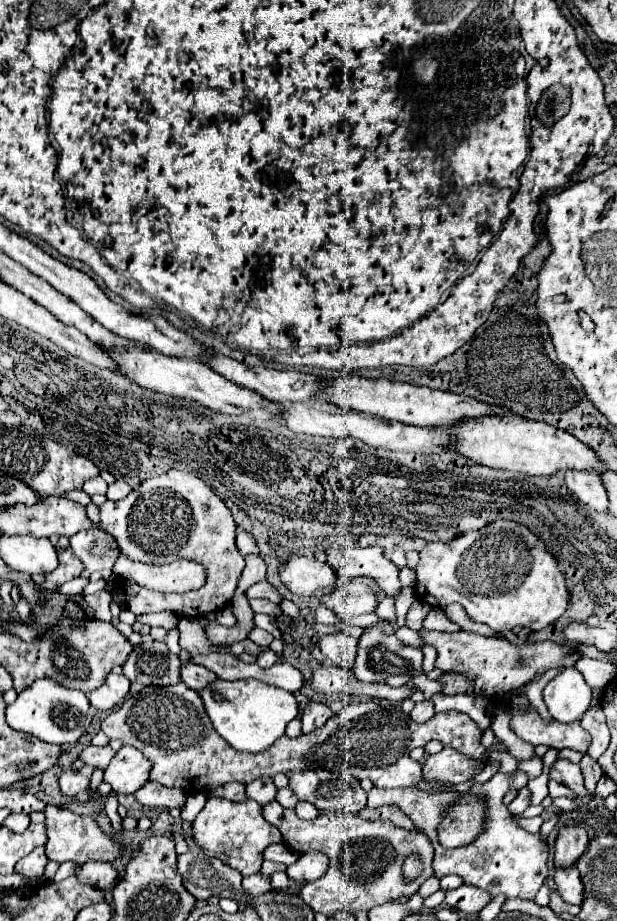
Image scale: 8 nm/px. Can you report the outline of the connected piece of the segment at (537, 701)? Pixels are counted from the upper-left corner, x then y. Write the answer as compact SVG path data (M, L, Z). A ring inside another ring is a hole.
M558 667L548 670L540 679L531 682L525 686L525 693L530 705L538 710L538 713L544 719L552 718L543 701L542 692L544 687L552 678L559 674L565 667Z

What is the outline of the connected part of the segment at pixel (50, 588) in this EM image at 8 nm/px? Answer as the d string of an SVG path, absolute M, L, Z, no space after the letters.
M68 546L66 550L56 550L58 554L58 566L44 574L44 582L38 584L38 592L40 592L40 602L38 604L44 604L44 592L58 592L58 586L62 586L64 582L72 580L72 578L78 578L80 572L84 570L84 564L72 554L72 548Z

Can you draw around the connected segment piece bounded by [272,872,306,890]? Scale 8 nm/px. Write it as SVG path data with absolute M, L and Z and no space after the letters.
M272 874L272 886L274 888L282 888L282 890L288 890L288 888L300 888L302 884L306 884L304 880L292 880L288 878L288 874Z

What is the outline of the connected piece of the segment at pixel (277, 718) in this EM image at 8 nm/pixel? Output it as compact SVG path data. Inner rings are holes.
M214 680L212 684L198 690L206 714L216 732L236 750L264 752L284 734L286 724L298 716L298 702L288 690L268 686L260 680Z

